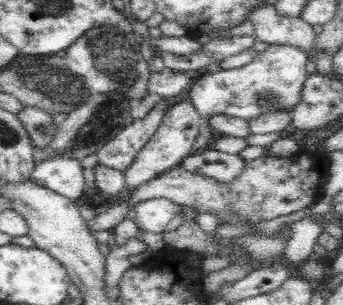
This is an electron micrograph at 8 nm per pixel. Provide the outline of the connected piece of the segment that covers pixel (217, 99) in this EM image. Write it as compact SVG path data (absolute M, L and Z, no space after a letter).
M271 44L265 51L258 53L252 63L247 63L244 67L221 69L221 71L215 71L215 73L208 72L202 74L201 77L193 83L190 90L188 90L189 101L191 101L194 109L200 114L200 119L203 121L198 131L196 142L192 147L192 153L201 153L201 151L209 149L211 143L221 136L213 132L213 130L207 126L207 122L205 122L211 115L215 115L215 113L241 117L248 122L267 112L292 113L292 109L301 101L304 83L308 77L305 59L306 56L302 49L288 45Z

